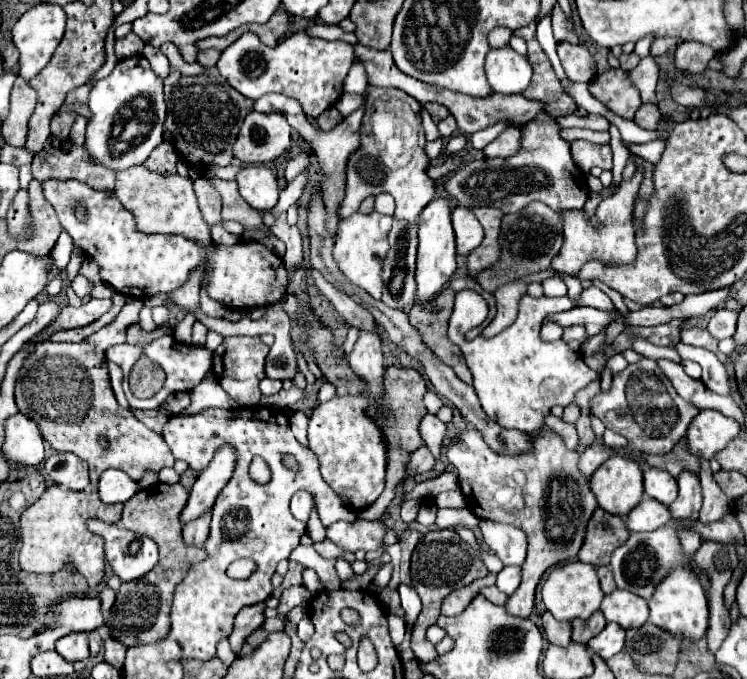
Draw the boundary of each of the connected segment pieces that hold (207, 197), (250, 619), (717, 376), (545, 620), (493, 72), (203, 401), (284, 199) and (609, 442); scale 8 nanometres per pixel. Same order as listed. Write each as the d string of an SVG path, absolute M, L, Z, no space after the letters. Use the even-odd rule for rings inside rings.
M198 178L194 182L194 192L198 196L200 202L200 210L204 214L204 220L208 222L208 226L218 224L220 222L220 206L222 206L222 198L216 192L216 188L210 184L208 178Z
M260 602L256 606L246 606L236 616L236 620L234 620L234 632L228 638L230 646L232 646L232 652L240 654L246 638L254 632L254 628L258 628L264 622L264 608L266 608L266 602Z
M678 344L676 350L682 356L682 360L692 360L692 362L698 362L702 366L702 382L710 390L714 390L716 394L724 394L724 396L730 394L730 382L726 376L726 368L716 358L714 352L704 350L704 348L686 346L686 344Z
M550 612L542 614L542 628L550 644L556 646L568 646L572 642L572 628L570 622L558 622Z
M510 46L492 48L486 56L486 78L494 92L520 94L530 84L532 66Z
M206 376L192 392L190 392L190 398L192 398L192 404L188 410L184 410L186 414L194 414L194 412L200 412L208 406L220 406L224 410L232 410L232 408L238 408L234 404L234 400L218 386L216 378L212 376Z
M303 170L296 178L288 184L287 188L280 192L278 203L272 210L260 211L260 215L268 213L272 215L278 215L282 212L286 212L288 208L297 202L302 195L302 192L308 181L308 170Z
M606 430L606 432L604 432L604 444L606 444L606 446L612 446L612 448L622 448L622 446L626 446L628 442L624 440L624 436L620 436L620 434L612 432L612 430Z

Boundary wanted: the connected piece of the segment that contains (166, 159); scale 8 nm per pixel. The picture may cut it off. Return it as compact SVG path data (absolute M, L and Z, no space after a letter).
M162 142L152 150L152 156L144 162L144 166L152 172L160 174L174 174L176 172L176 152L170 142Z

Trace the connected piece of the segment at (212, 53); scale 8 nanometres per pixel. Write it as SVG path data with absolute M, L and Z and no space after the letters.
M214 48L202 50L202 52L198 54L198 62L200 62L202 66L206 66L206 68L212 68L212 66L216 66L218 58L220 58L220 50L214 50Z

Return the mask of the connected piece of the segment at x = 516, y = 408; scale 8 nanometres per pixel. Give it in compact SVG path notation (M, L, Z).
M594 286L582 290L576 300L570 296L532 298L524 294L518 304L518 318L512 326L506 328L504 334L492 338L476 336L474 340L460 342L460 350L474 376L474 388L484 412L504 428L516 428L526 434L542 430L544 416L554 404L568 406L578 390L600 378L598 372L584 364L580 354L576 360L576 352L572 352L564 340L544 342L540 338L540 326L548 314L572 310L574 306L594 306L598 310L614 308L612 300Z

